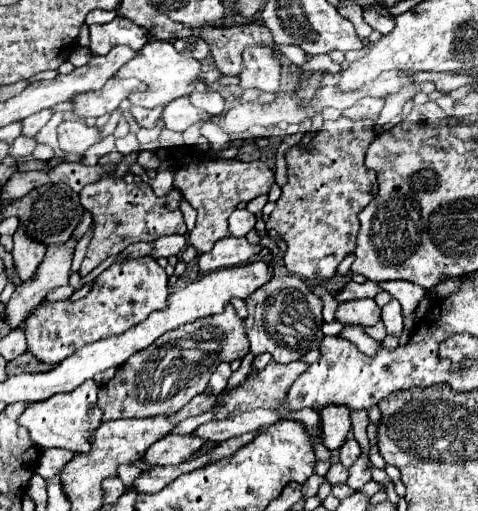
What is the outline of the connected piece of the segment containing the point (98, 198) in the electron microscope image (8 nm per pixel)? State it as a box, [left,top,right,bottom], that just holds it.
[80,172,186,276]

